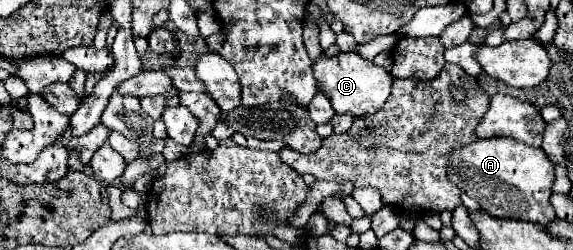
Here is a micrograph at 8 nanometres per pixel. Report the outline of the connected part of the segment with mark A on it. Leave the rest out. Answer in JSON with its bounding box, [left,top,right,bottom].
[449,139,555,225]

